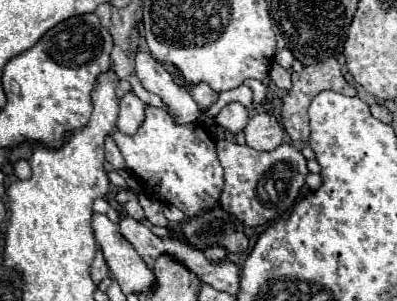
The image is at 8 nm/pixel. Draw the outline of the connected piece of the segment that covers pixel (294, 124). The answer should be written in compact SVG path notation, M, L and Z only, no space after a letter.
M329 58L323 64L311 64L305 66L301 72L293 72L293 88L281 98L283 100L283 126L287 130L287 134L291 136L291 140L309 140L309 116L307 116L307 108L309 102L313 100L313 96L317 96L321 90L337 90L345 96L357 96L357 90L345 80L343 72L341 72L341 64L337 58Z

